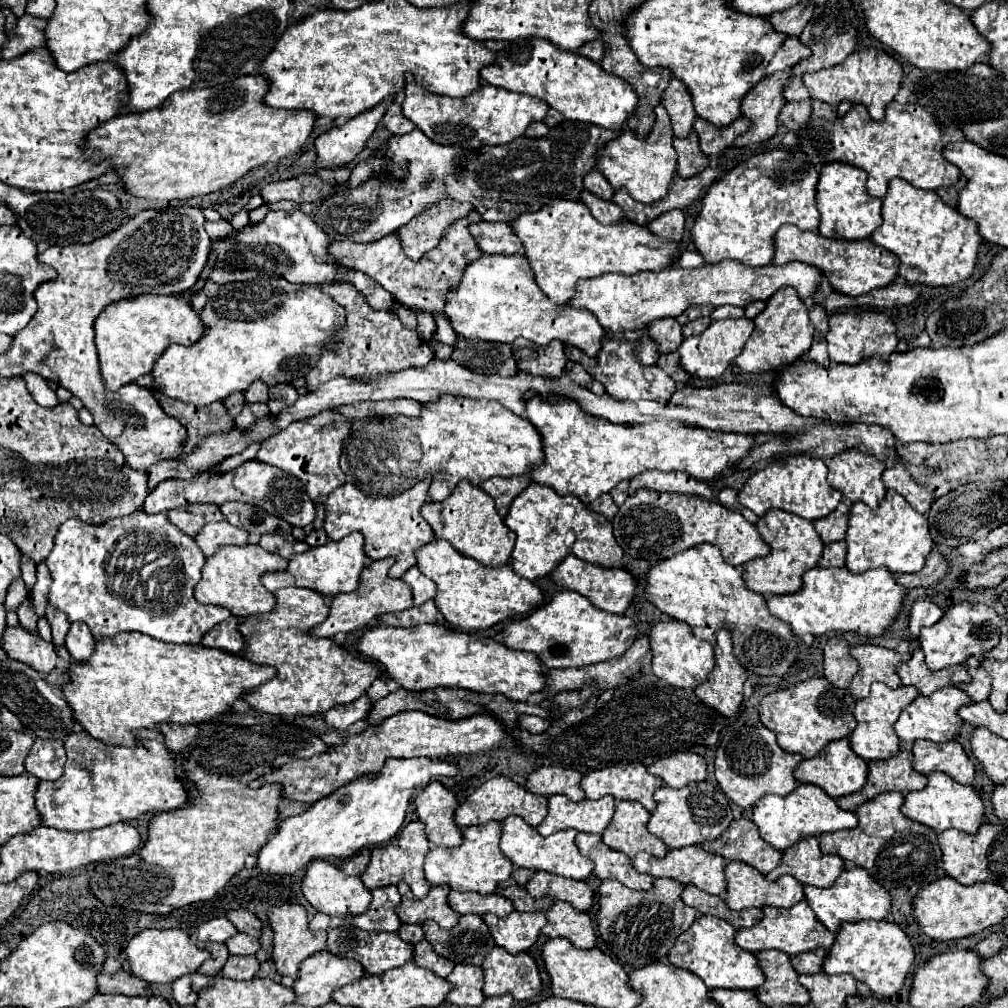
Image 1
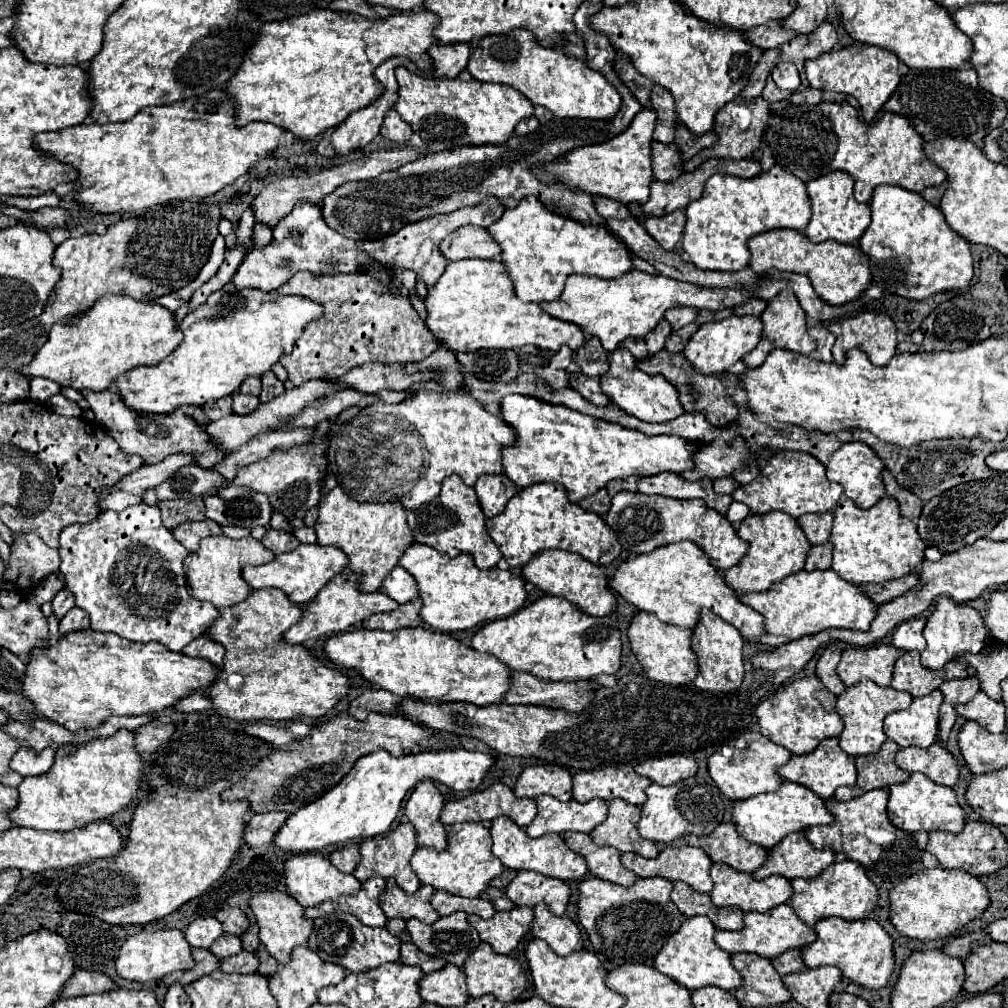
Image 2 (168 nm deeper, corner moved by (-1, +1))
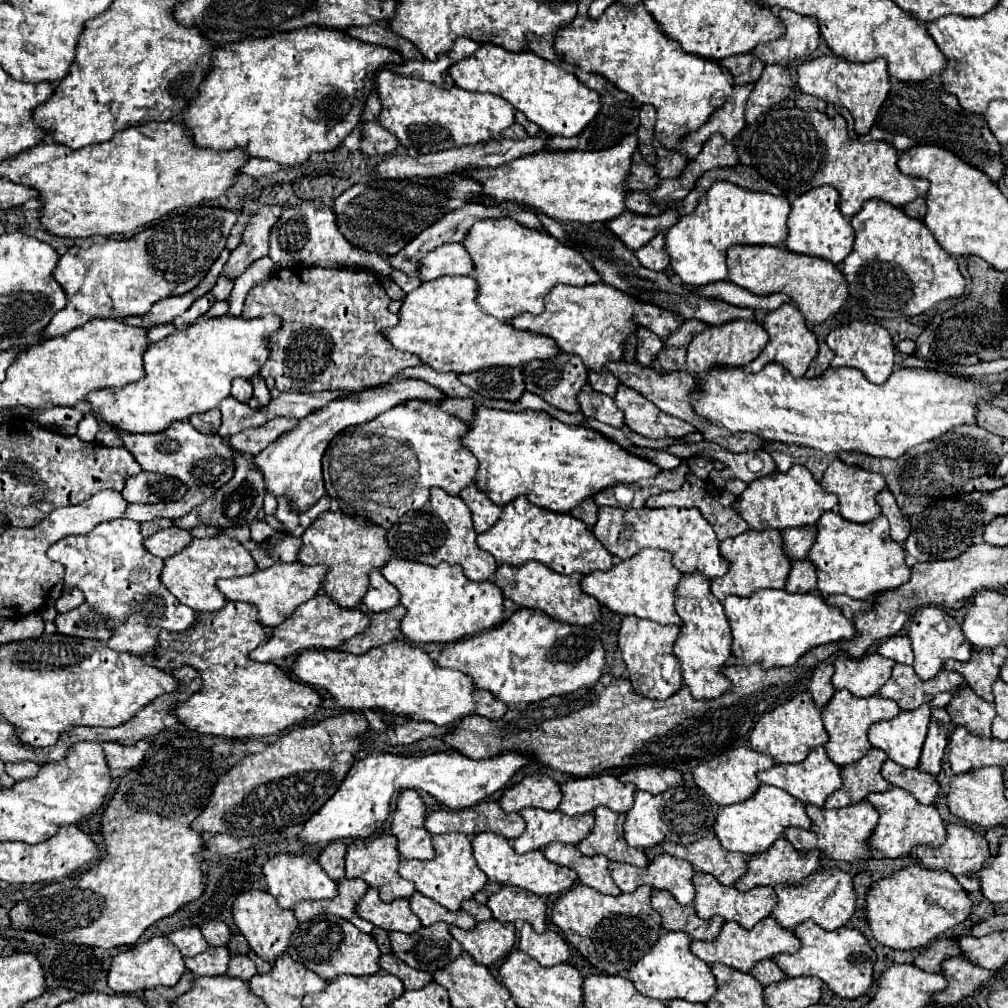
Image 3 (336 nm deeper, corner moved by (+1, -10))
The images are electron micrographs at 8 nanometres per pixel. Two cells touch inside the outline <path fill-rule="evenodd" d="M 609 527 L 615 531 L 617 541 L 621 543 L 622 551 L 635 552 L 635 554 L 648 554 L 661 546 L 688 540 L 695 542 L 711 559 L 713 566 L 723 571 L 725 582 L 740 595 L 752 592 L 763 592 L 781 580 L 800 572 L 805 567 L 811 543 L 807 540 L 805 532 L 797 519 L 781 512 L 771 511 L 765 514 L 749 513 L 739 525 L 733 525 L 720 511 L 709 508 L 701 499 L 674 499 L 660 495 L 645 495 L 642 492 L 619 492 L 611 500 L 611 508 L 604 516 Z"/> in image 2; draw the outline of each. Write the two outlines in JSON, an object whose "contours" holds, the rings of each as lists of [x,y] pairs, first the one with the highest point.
{"contours":[[[[625,490],[612,498],[611,508],[604,520],[615,531],[622,551],[648,554],[661,546],[688,540],[700,546],[713,566],[723,572],[738,564],[750,548],[749,542],[738,537],[736,525],[720,511],[709,508],[701,499],[674,499]]],[[[781,511],[749,513],[736,525],[736,529],[738,537],[749,542],[750,548],[738,564],[723,573],[728,586],[740,595],[769,590],[771,586],[804,569],[812,545],[793,516]]]]}

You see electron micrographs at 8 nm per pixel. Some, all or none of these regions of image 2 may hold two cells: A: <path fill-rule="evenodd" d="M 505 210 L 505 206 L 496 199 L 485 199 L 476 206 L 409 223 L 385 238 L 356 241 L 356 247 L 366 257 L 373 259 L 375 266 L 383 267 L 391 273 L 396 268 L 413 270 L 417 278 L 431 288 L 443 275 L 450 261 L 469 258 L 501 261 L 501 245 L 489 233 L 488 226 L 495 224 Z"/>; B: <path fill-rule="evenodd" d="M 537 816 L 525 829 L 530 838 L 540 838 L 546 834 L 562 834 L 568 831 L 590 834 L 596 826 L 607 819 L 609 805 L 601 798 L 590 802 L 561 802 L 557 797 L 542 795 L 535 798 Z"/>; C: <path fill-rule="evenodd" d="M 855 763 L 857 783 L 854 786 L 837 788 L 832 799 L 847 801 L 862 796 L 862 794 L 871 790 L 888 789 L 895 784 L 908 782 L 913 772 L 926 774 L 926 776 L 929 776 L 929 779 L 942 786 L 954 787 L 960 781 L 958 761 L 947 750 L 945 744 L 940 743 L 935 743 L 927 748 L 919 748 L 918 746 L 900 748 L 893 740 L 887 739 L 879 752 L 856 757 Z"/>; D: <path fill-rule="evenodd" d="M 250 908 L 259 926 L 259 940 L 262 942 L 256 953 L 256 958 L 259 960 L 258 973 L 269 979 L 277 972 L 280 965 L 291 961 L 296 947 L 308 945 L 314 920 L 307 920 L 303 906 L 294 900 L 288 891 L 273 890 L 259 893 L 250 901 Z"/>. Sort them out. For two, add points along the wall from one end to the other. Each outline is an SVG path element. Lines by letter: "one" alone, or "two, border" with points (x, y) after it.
A: two, border (487, 227), (466, 223), (452, 231), (439, 244), (440, 251), (449, 261)
B: one
C: two, border (900, 748), (894, 756), (894, 761), (902, 769), (912, 772)
D: two, border (263, 944), (266, 951), (279, 965)

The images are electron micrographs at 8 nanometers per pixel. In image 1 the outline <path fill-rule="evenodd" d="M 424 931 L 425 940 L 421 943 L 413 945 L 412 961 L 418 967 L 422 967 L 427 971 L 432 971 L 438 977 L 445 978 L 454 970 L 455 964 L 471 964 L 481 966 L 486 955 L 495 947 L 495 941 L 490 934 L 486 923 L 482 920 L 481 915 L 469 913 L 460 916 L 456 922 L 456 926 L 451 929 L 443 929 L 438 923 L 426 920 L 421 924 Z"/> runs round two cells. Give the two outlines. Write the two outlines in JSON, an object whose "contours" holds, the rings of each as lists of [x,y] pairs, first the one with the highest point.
{"contours":[[[[481,915],[460,916],[451,929],[443,929],[431,920],[426,920],[421,927],[425,941],[431,943],[434,952],[454,964],[481,966],[495,947],[494,938]]],[[[421,941],[413,945],[413,963],[422,967],[427,971],[432,971],[438,977],[445,978],[454,970],[454,962],[437,955],[432,949],[431,943],[428,941]]]]}

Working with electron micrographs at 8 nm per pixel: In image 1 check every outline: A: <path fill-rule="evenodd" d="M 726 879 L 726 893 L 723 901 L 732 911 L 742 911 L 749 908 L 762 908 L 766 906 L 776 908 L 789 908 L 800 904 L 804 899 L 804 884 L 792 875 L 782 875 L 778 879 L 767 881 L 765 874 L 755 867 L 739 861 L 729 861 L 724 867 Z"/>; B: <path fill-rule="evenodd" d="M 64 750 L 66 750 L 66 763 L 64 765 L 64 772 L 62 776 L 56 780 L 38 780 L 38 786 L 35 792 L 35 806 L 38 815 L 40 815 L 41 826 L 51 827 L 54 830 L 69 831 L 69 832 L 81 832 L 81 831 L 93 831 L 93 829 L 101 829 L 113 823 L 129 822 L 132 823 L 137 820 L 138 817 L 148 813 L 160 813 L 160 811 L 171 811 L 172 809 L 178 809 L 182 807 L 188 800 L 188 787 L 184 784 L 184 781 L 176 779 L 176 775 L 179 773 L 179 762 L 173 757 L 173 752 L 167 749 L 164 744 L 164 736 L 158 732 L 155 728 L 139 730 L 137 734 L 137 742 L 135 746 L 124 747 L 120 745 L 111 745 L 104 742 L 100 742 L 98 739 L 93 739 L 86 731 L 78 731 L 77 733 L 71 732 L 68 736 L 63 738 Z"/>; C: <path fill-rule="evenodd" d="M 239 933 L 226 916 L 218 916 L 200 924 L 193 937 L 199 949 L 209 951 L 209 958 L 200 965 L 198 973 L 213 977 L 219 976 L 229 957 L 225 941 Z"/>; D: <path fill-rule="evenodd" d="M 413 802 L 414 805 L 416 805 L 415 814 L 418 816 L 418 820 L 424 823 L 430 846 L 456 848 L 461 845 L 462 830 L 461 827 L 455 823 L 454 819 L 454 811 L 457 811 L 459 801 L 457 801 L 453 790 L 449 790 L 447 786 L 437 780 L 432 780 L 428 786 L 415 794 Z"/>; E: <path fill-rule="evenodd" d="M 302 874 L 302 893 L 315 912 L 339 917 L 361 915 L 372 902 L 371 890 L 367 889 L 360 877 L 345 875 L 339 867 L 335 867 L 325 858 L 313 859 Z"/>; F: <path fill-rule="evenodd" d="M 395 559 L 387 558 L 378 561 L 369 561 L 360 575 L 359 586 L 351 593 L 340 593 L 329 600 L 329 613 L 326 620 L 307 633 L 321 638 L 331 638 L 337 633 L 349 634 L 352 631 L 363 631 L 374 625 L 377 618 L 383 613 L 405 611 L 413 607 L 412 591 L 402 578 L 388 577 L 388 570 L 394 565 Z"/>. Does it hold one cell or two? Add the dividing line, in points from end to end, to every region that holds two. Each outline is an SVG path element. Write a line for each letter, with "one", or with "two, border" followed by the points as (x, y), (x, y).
A: one
B: one
C: two, border (194, 940), (209, 941), (224, 943)
D: one
E: one
F: one

